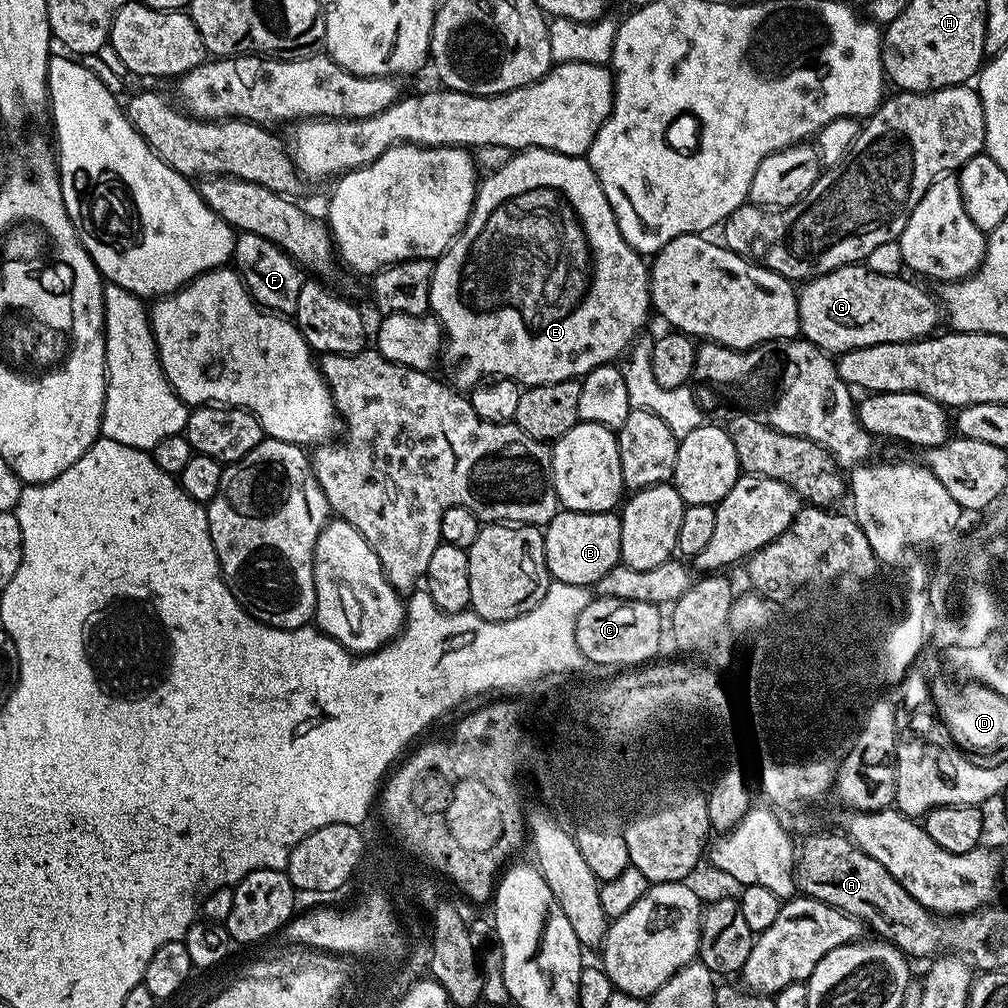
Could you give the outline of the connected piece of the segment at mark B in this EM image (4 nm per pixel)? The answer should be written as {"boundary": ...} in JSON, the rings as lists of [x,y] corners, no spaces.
{"boundary":[[[557,511],[549,524],[543,525],[546,546],[546,566],[552,580],[570,582],[574,586],[595,586],[614,566],[621,563],[622,526],[615,511],[570,512]]]}

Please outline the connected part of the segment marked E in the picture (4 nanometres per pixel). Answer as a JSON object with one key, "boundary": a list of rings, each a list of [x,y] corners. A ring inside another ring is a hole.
{"boundary":[[[526,148],[517,151],[510,162],[502,166],[502,170],[489,172],[479,181],[476,201],[466,226],[454,238],[452,245],[438,257],[432,269],[430,312],[440,323],[446,352],[452,356],[465,356],[478,371],[485,372],[485,377],[514,380],[529,388],[582,378],[598,366],[619,361],[628,352],[636,338],[645,331],[648,312],[650,316],[653,311],[648,285],[650,268],[645,257],[635,252],[626,238],[622,238],[614,210],[610,210],[610,202],[606,202],[606,194],[600,183],[594,178],[588,178],[591,176],[592,168],[584,156],[567,156],[545,148]]]}

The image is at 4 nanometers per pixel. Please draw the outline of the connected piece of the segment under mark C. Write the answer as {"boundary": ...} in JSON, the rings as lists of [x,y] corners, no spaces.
{"boundary":[[[596,596],[578,614],[578,626],[576,637],[578,638],[578,650],[587,658],[589,665],[617,664],[620,670],[627,670],[633,666],[643,666],[657,659],[656,651],[660,648],[660,631],[665,631],[666,624],[660,621],[661,609],[650,602],[630,602],[622,598],[610,598],[609,596]]]}

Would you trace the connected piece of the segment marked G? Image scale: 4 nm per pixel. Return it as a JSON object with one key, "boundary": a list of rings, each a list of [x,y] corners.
{"boundary":[[[863,263],[847,264],[812,277],[796,297],[800,336],[825,354],[839,354],[866,346],[923,340],[933,335],[937,331],[936,323],[942,320],[937,297],[904,279],[903,275],[872,272]]]}

